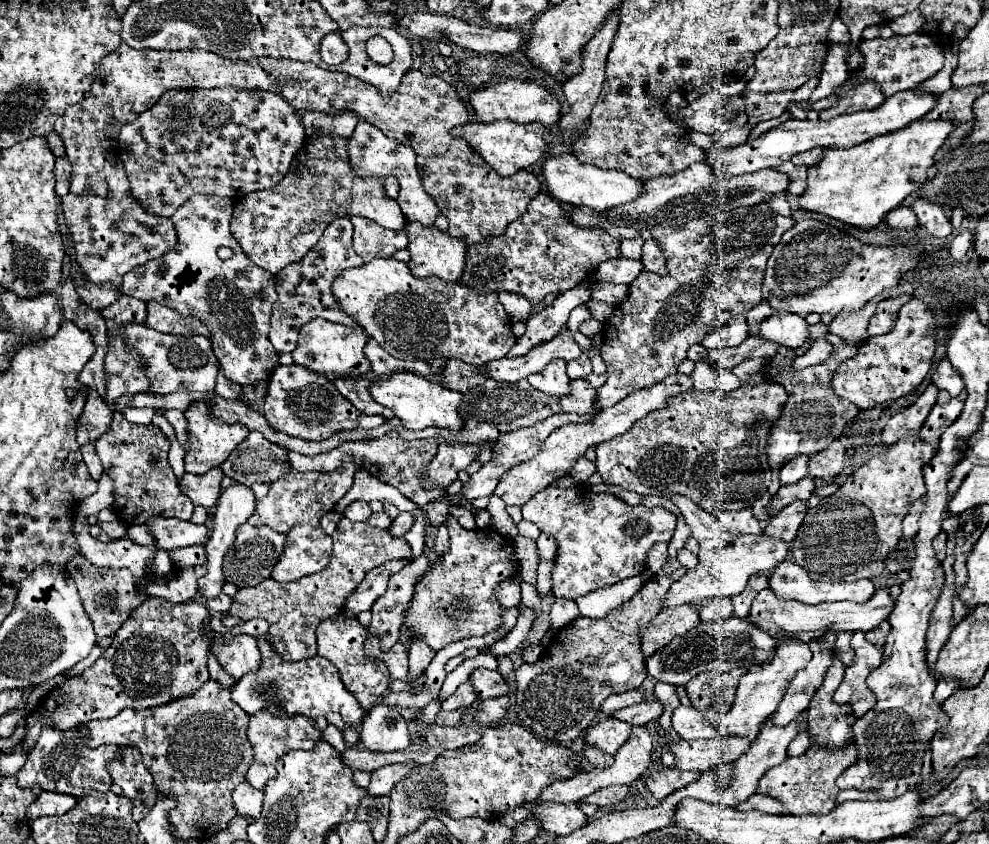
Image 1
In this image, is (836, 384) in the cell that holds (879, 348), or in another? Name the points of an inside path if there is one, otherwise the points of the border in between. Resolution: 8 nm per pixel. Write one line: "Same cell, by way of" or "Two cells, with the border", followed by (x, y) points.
Same cell, by way of (861, 364)

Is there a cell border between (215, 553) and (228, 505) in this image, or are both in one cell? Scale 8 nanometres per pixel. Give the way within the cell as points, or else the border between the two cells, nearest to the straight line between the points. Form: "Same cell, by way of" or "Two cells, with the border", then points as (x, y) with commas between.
Same cell, by way of (211, 552)

